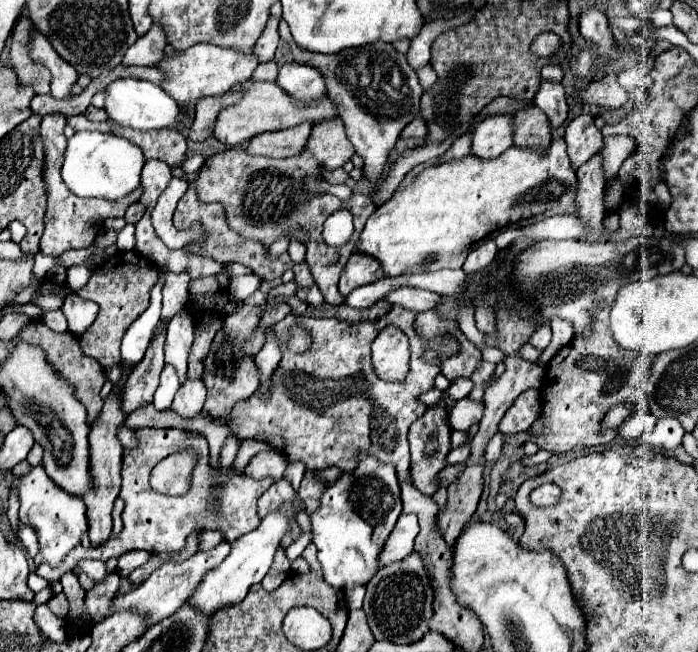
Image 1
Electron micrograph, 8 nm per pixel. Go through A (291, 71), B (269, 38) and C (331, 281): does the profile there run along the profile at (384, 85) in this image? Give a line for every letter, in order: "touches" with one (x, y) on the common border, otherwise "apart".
A: touches (317, 70)
B: touches (278, 31)
C: touches (346, 134)

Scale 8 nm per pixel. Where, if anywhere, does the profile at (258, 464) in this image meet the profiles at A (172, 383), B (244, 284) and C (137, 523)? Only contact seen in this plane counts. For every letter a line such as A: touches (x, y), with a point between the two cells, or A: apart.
A: apart
B: apart
C: touches (259, 478)

